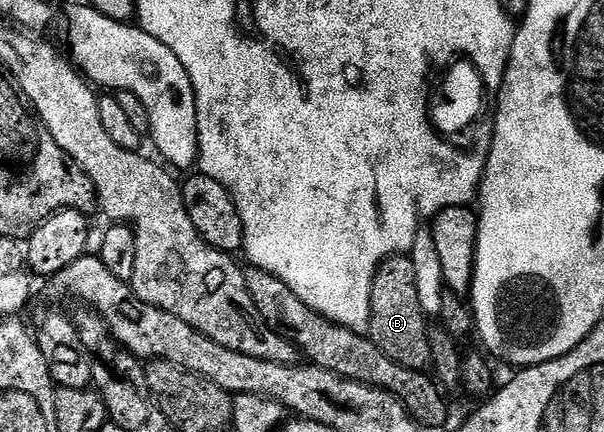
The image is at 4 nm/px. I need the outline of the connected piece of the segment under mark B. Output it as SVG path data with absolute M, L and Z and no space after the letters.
M402 254L388 258L376 269L372 281L367 337L371 338L379 350L386 352L390 360L411 370L424 372L432 364L429 327L422 305L418 302L417 283L414 280L414 267L410 258Z

